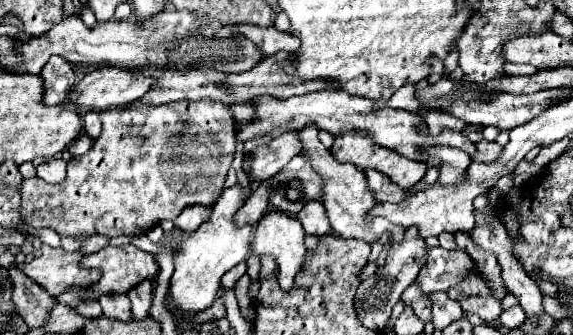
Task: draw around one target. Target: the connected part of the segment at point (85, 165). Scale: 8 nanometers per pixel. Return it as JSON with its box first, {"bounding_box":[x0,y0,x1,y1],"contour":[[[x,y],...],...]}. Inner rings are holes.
{"bounding_box":[21,100,235,238],"contour":[[[135,100],[123,108],[111,108],[111,110],[103,110],[101,112],[101,122],[103,122],[103,130],[99,134],[99,138],[95,140],[95,146],[79,156],[79,158],[71,158],[67,162],[67,176],[63,182],[59,184],[49,184],[45,180],[41,180],[39,176],[27,178],[21,184],[21,218],[23,224],[27,228],[53,228],[59,236],[91,236],[91,234],[105,234],[109,238],[113,236],[141,236],[147,234],[155,224],[159,224],[161,220],[173,220],[185,206],[193,206],[193,204],[201,204],[201,206],[213,206],[215,200],[219,198],[225,178],[227,178],[227,170],[233,162],[233,154],[235,154],[235,128],[233,128],[233,114],[231,114],[231,106],[229,104],[221,104],[221,102],[213,102],[213,100],[197,100],[197,102],[189,102],[189,100],[179,100],[179,102],[169,102],[169,104],[161,104],[161,106],[151,106],[151,104],[143,104],[141,100]]]}

